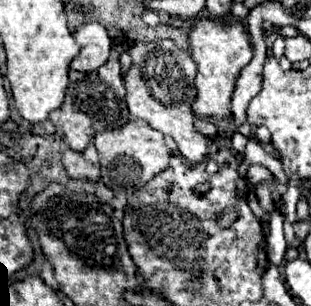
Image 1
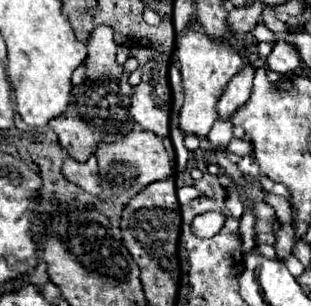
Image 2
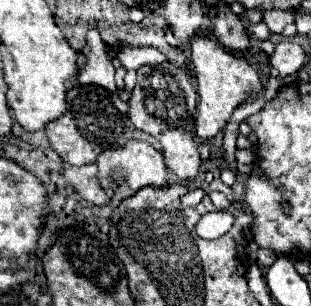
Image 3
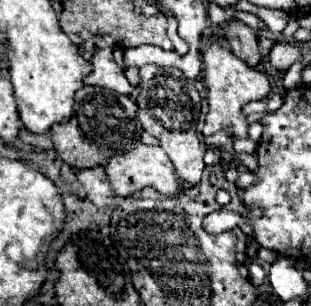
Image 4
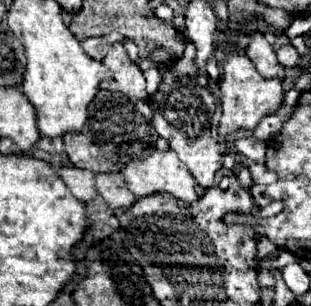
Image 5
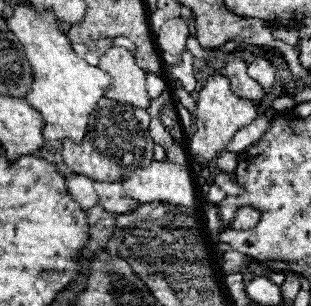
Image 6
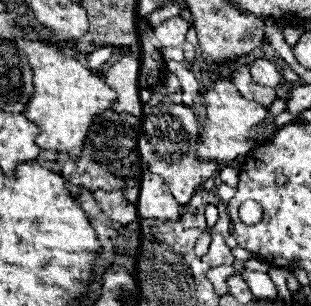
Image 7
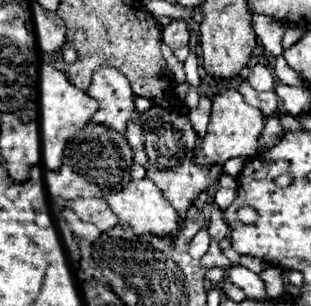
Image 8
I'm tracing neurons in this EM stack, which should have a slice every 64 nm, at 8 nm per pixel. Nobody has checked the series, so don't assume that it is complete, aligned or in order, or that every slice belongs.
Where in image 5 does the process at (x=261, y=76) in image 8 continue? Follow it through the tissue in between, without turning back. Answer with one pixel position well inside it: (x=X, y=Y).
(x=288, y=56)

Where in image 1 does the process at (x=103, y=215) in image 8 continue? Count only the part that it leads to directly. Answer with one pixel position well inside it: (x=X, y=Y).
(x=83, y=167)

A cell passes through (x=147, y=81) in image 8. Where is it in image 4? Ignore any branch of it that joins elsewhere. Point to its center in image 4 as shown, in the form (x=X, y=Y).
(x=98, y=3)

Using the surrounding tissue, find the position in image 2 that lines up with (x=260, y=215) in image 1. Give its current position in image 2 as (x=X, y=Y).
(x=243, y=221)

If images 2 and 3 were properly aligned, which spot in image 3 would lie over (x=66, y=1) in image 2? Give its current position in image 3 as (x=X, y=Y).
(x=56, y=1)

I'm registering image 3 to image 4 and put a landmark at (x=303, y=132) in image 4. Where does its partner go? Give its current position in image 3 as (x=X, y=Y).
(x=299, y=136)

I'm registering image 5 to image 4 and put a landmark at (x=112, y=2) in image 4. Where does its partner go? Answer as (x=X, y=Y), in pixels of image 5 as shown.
(x=122, y=0)

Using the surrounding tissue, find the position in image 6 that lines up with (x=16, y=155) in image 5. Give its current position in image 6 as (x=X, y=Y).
(x=14, y=155)

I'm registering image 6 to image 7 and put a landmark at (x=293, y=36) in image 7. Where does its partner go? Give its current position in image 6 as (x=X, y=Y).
(x=291, y=39)

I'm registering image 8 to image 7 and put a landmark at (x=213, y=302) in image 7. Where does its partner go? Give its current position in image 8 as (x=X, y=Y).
(x=207, y=305)

